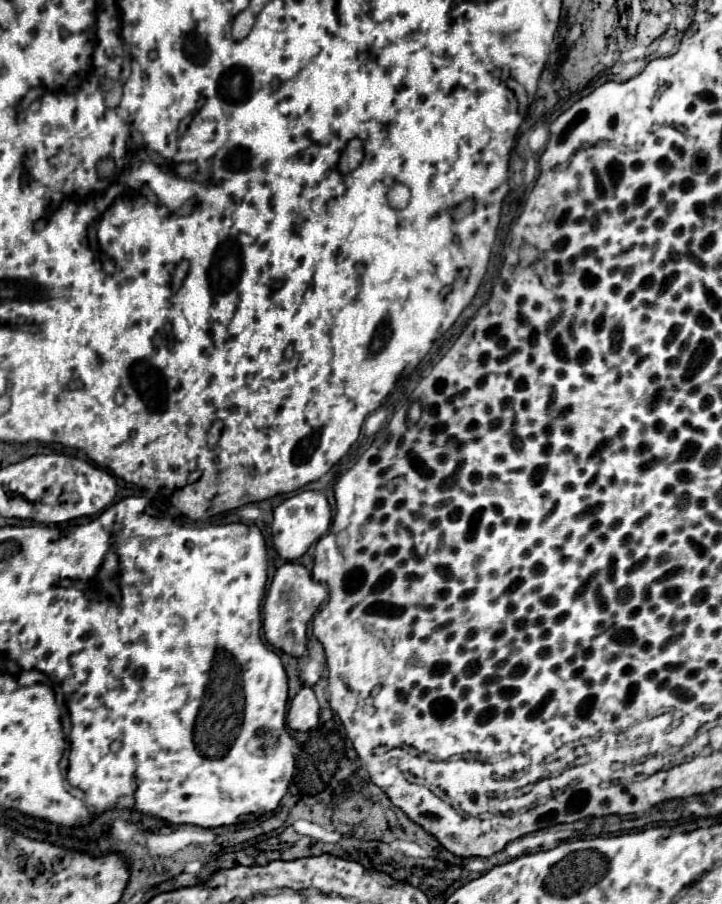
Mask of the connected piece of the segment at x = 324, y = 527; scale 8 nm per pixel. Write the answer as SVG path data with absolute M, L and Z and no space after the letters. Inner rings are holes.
M300 491L284 499L274 509L274 521L272 521L272 539L278 555L286 561L300 559L312 543L316 543L324 533L328 533L330 521L332 521L332 509L328 499L320 491Z

